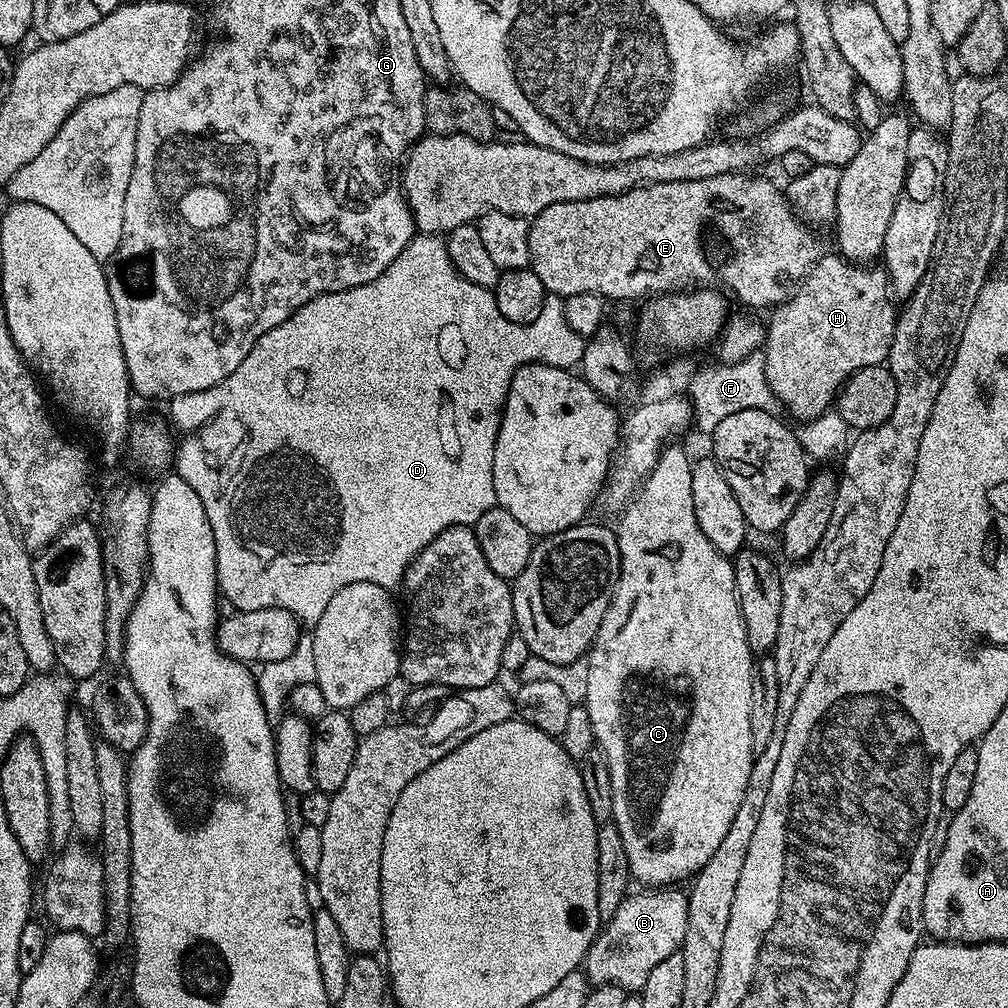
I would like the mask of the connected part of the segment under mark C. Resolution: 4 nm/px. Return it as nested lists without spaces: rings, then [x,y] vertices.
[[[676,446],[664,448],[656,459],[656,465],[636,489],[636,495],[629,500],[628,507],[619,513],[620,525],[615,525],[614,531],[620,551],[620,581],[612,595],[612,604],[602,618],[596,641],[588,650],[588,677],[584,680],[582,700],[582,707],[590,714],[590,726],[594,726],[596,748],[603,752],[606,766],[610,766],[610,787],[614,789],[611,823],[615,824],[618,834],[622,834],[632,880],[656,884],[652,886],[679,885],[679,880],[687,881],[695,877],[696,873],[702,870],[702,866],[710,862],[714,850],[718,850],[722,838],[726,838],[726,830],[730,830],[734,814],[738,814],[738,806],[746,790],[746,778],[750,778],[754,759],[750,738],[754,653],[746,642],[746,626],[742,622],[736,597],[736,569],[729,557],[710,546],[706,534],[702,534],[702,529],[698,527],[698,518],[694,518],[694,490],[690,490],[693,461],[688,460],[682,449],[672,447]]]

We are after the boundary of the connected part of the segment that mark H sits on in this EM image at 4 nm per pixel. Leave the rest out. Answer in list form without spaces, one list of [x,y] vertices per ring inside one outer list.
[[[839,254],[821,255],[808,275],[799,281],[792,295],[779,305],[766,320],[762,347],[765,376],[769,390],[780,400],[780,407],[797,422],[814,420],[829,411],[841,388],[863,367],[884,364],[896,333],[897,305],[890,291],[888,274],[883,267],[853,264]]]

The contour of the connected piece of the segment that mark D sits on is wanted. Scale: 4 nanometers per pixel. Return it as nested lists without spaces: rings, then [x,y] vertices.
[[[416,234],[402,250],[402,254],[398,254],[398,258],[394,258],[394,262],[390,262],[388,269],[377,280],[362,286],[347,288],[341,292],[322,294],[318,298],[306,302],[306,306],[302,306],[294,314],[290,314],[290,318],[286,318],[286,322],[274,326],[274,330],[266,330],[266,334],[262,334],[262,338],[258,338],[258,342],[254,342],[254,350],[250,350],[250,354],[246,354],[246,358],[242,358],[242,366],[238,366],[238,370],[234,370],[234,374],[230,374],[230,378],[226,378],[210,390],[202,390],[189,396],[175,396],[170,402],[170,408],[172,408],[170,424],[178,437],[174,444],[174,472],[175,475],[181,476],[186,482],[190,482],[194,494],[198,494],[198,498],[202,498],[202,507],[206,510],[206,518],[210,522],[210,530],[214,534],[216,582],[219,595],[223,599],[225,596],[233,604],[231,607],[238,612],[262,610],[263,608],[281,608],[282,610],[290,610],[290,614],[294,614],[301,625],[313,626],[319,622],[322,612],[329,605],[334,594],[337,594],[338,590],[342,590],[344,586],[349,586],[352,582],[372,582],[389,590],[395,589],[395,584],[397,587],[403,581],[404,571],[408,569],[413,558],[423,548],[430,546],[430,542],[434,542],[434,538],[438,538],[438,534],[442,534],[442,530],[457,526],[475,526],[478,518],[482,518],[482,514],[486,514],[486,510],[497,507],[496,491],[494,490],[494,446],[500,429],[500,417],[504,415],[504,403],[508,397],[510,382],[514,378],[514,374],[527,364],[548,364],[551,368],[572,370],[579,365],[584,353],[585,337],[579,336],[574,330],[570,330],[564,313],[564,302],[565,297],[563,296],[545,295],[542,314],[538,314],[538,318],[534,318],[532,324],[510,322],[498,310],[496,297],[489,289],[462,278],[462,274],[456,272],[456,267],[450,262],[447,243],[439,235]]]

